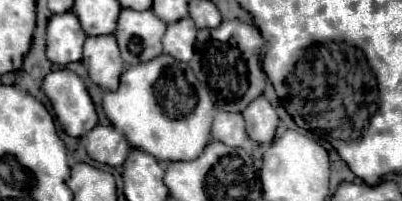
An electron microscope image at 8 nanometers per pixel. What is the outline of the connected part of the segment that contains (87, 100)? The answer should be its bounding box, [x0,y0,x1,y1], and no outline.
[43,70,97,138]

